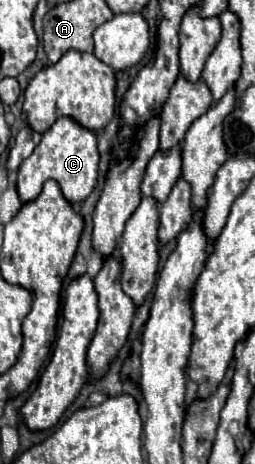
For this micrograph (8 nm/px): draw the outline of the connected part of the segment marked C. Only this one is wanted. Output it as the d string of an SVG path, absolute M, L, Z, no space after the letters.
M58 118L52 124L52 128L42 134L42 140L34 148L34 152L20 164L16 188L20 200L26 204L38 198L42 184L46 180L56 180L60 184L64 198L72 206L76 206L84 202L86 196L94 190L96 178L98 178L98 148L94 132L82 128L72 118Z

